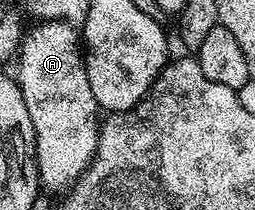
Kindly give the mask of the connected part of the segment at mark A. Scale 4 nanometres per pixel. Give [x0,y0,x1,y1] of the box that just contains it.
[16,19,100,194]

